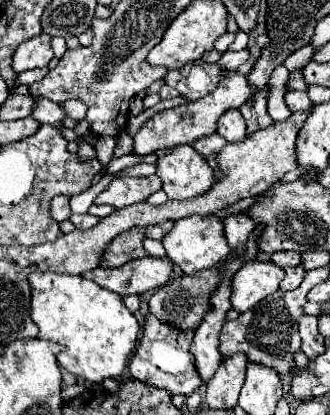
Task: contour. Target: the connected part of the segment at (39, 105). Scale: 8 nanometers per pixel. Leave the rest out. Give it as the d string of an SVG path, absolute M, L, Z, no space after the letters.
M36 98L36 106L32 116L40 122L40 124L52 124L56 128L62 128L62 120L66 118L66 112L60 104L54 104L46 98Z

